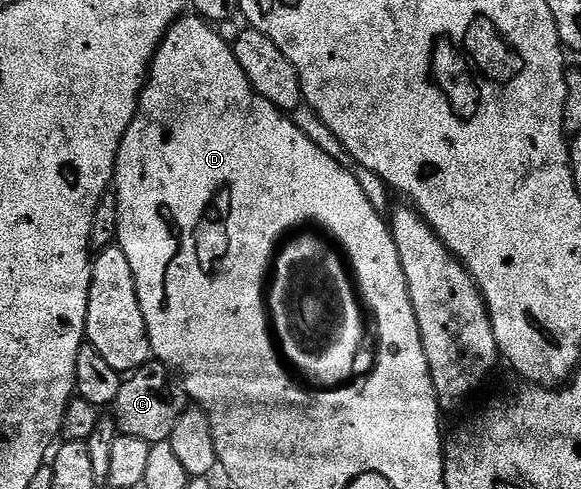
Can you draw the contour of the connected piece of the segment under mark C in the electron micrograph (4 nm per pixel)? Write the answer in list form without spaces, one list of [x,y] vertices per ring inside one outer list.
[[[150,360],[144,362],[122,381],[119,396],[113,401],[111,413],[117,421],[116,429],[120,433],[135,436],[139,440],[152,444],[168,442],[175,420],[179,420],[179,416],[186,408],[187,395],[184,385],[174,377],[168,366]]]

